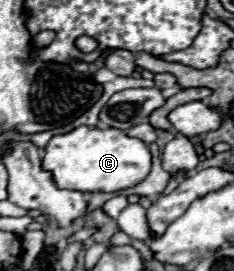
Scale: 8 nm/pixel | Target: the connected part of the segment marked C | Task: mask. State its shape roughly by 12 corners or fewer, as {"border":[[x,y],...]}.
{"border":[[80,126],[48,142],[58,188],[118,192],[152,154],[122,130]]}

